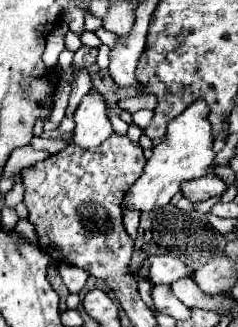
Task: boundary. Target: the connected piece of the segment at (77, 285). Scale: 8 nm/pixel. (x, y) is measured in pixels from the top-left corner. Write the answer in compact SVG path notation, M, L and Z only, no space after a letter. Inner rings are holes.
M59 263L59 273L61 273L69 293L79 293L85 287L85 281L89 277L87 271L83 271L71 263Z

